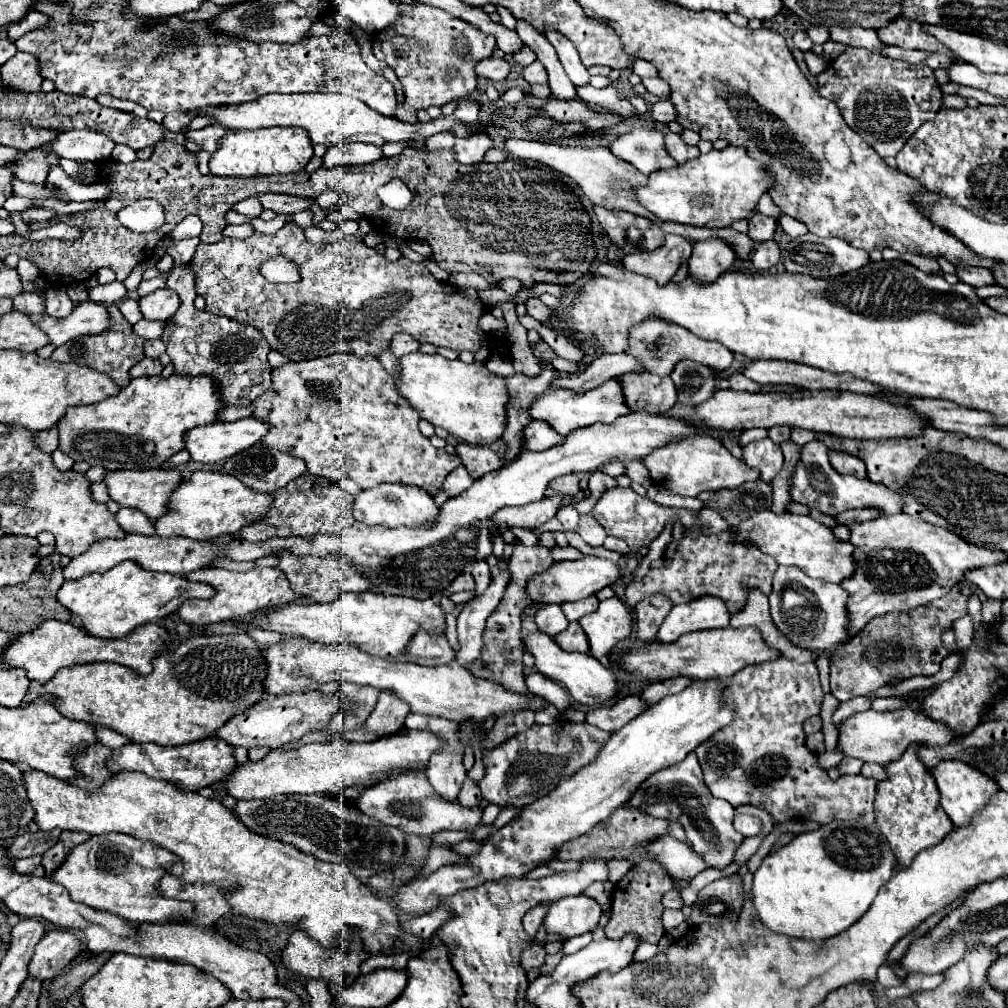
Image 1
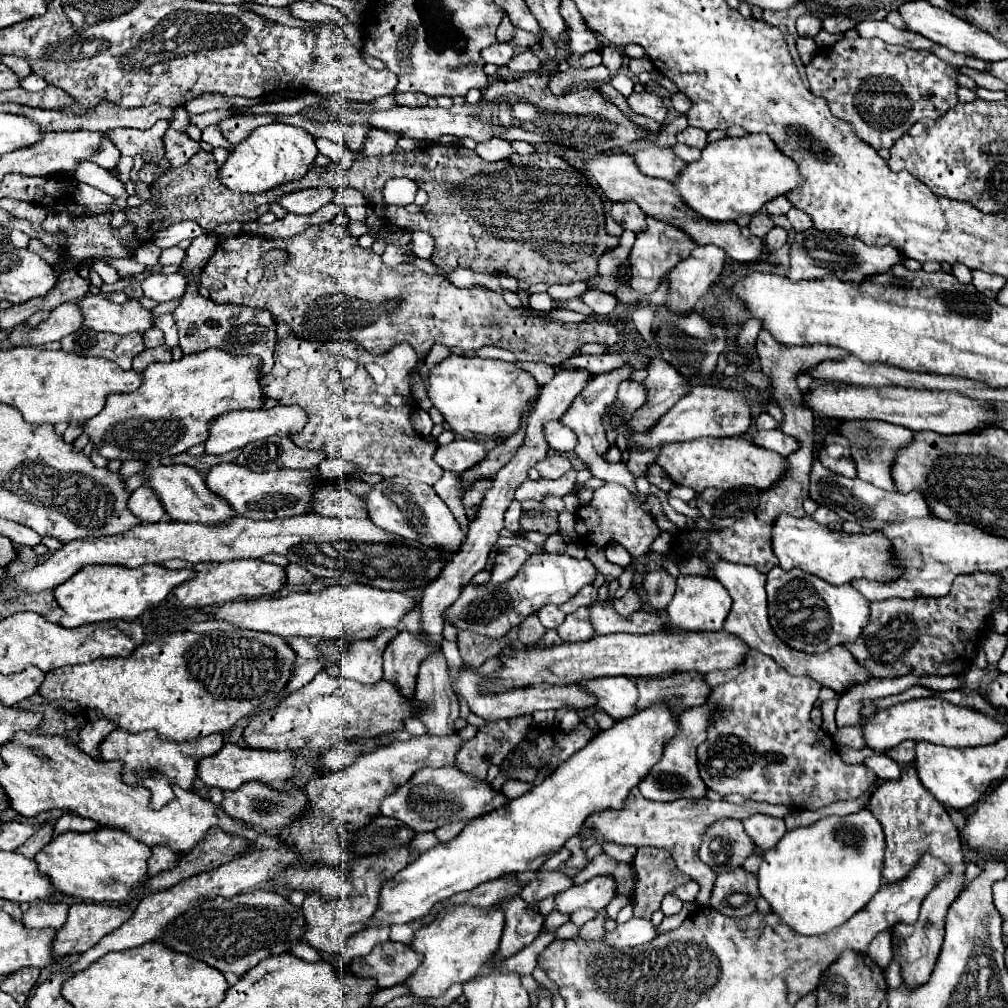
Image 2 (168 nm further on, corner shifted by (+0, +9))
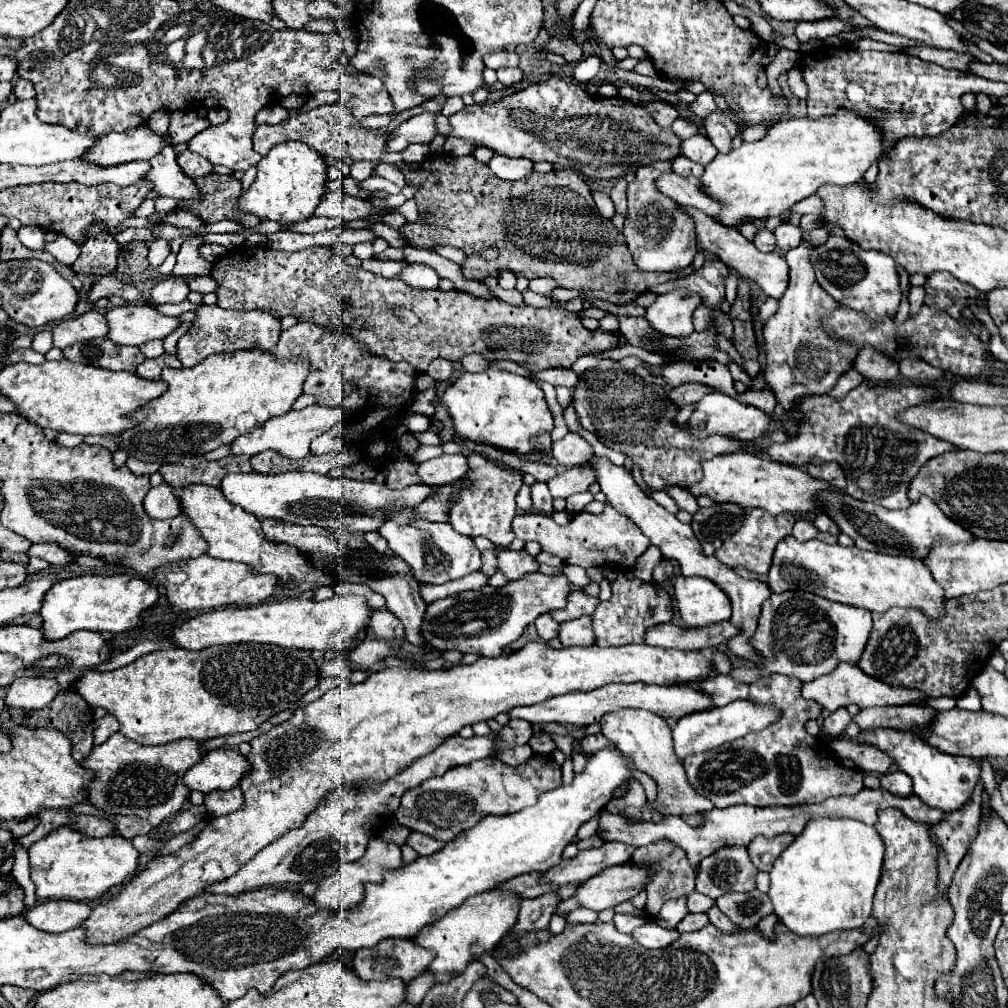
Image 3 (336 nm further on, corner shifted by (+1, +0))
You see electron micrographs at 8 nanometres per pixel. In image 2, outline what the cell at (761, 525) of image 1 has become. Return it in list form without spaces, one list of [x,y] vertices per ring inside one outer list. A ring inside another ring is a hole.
[[[780,513],[774,523],[772,523],[772,549],[774,555],[780,561],[780,567],[784,569],[802,569],[806,573],[818,575],[824,581],[832,583],[832,585],[842,585],[842,583],[850,583],[852,579],[876,579],[876,581],[892,581],[896,577],[900,577],[900,569],[896,567],[896,561],[890,555],[890,543],[882,533],[844,533],[844,531],[832,531],[828,527],[822,527],[820,523],[816,523],[812,517],[804,515],[804,517],[794,517],[788,513]]]

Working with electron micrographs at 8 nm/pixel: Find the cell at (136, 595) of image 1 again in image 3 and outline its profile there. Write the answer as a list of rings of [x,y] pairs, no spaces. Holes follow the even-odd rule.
[[[111,572],[111,574],[81,574],[65,578],[53,584],[41,602],[41,618],[43,618],[43,634],[47,640],[61,640],[75,630],[91,630],[91,632],[111,632],[119,634],[131,630],[139,614],[153,606],[159,598],[157,586],[147,580],[129,574],[129,572]]]

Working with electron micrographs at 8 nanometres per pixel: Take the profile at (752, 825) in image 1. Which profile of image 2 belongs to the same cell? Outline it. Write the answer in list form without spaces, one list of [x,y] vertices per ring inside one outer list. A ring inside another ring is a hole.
[[[756,813],[752,817],[746,817],[742,821],[746,833],[752,837],[752,841],[762,849],[770,849],[774,847],[782,835],[786,833],[786,827],[784,827],[784,821],[778,819],[778,817],[768,817],[768,815],[762,815],[762,813]]]

